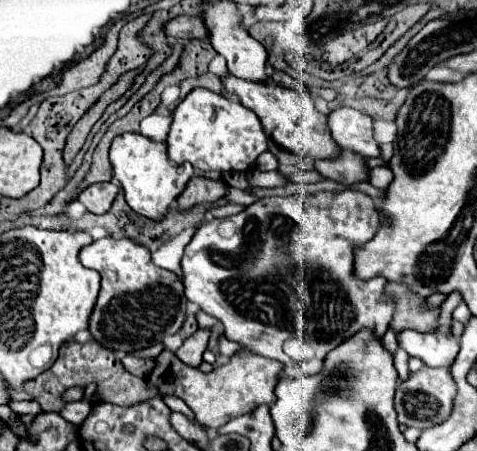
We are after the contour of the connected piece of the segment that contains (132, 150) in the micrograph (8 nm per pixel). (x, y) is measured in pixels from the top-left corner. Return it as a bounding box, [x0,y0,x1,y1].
[110,133,194,219]

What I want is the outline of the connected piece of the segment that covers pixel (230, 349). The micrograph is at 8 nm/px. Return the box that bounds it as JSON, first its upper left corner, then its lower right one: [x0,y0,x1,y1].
[218,335,240,357]

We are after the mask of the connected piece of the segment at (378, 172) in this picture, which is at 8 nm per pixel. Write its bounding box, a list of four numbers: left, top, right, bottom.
[370,165,392,189]

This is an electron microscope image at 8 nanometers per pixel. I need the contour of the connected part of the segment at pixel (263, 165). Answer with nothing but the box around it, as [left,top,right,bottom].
[256,150,278,172]

